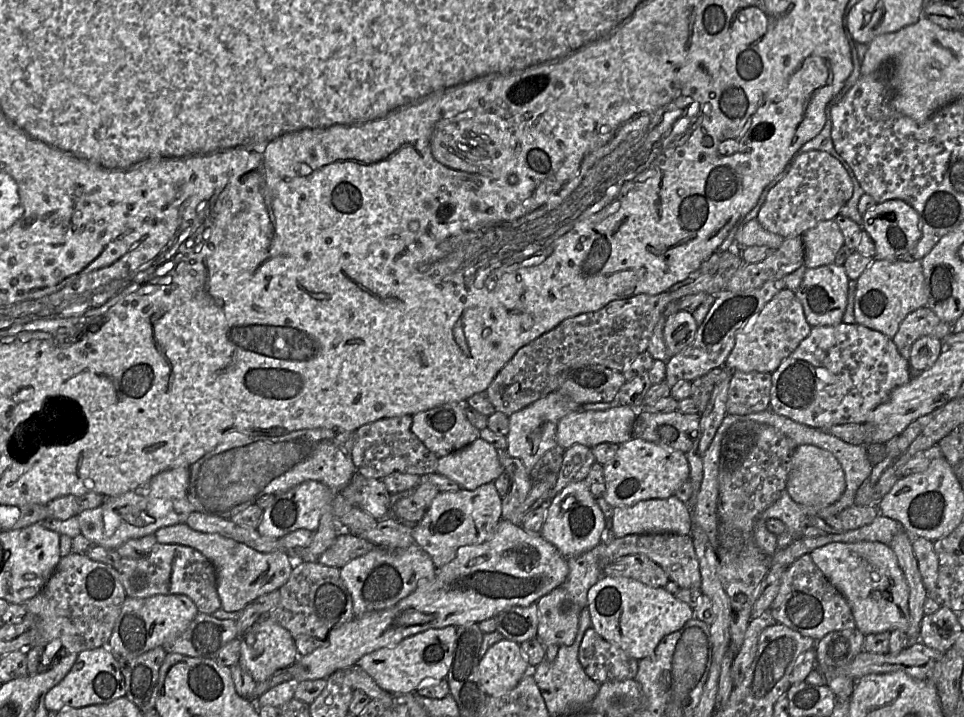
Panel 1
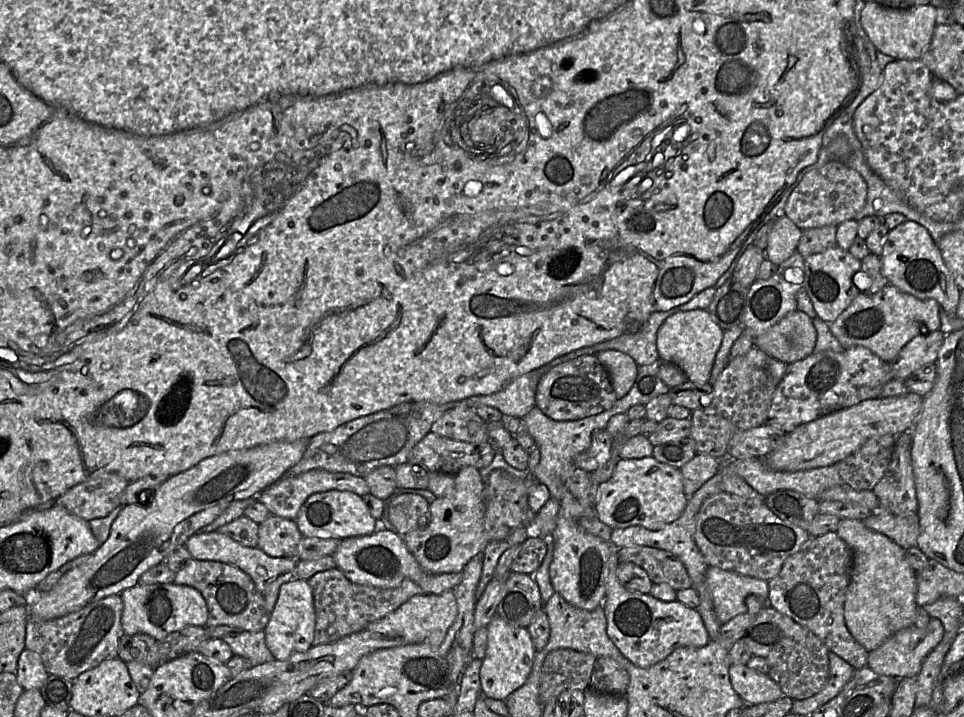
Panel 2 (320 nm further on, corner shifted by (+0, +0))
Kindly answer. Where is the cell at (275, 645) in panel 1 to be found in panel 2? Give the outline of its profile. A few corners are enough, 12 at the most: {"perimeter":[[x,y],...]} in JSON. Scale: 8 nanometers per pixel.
{"perimeter":[[281,585],[264,630],[275,660],[313,645],[313,591]]}

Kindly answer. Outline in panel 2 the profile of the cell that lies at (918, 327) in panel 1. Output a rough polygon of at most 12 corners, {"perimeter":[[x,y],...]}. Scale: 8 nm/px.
{"perimeter":[[935,330],[911,339],[890,362],[906,380],[935,363],[944,337]]}

